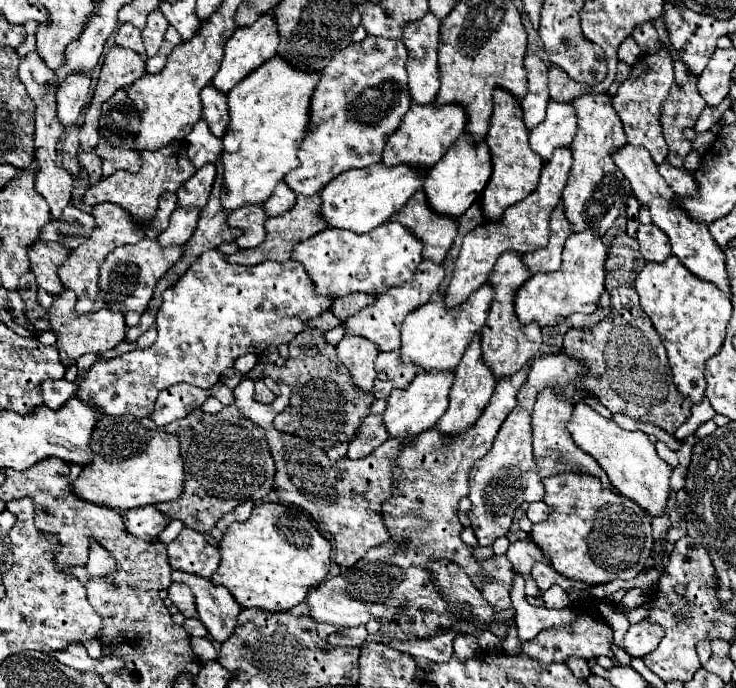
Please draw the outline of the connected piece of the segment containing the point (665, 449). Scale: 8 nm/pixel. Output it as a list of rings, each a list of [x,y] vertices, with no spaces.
[[[656,441],[656,451],[658,451],[658,455],[660,455],[668,465],[672,465],[672,467],[678,465],[678,457],[676,457],[676,453],[674,453],[666,443]]]

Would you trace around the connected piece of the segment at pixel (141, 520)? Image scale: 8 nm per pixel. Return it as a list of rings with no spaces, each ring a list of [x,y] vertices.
[[[154,505],[136,507],[124,515],[126,529],[146,541],[158,541],[158,535],[168,527],[168,523],[168,517]]]

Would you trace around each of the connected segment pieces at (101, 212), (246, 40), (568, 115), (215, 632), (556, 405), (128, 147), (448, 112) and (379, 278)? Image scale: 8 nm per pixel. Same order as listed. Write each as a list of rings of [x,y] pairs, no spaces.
[[[100,203],[94,207],[92,215],[96,217],[96,229],[94,233],[90,235],[90,239],[86,243],[82,243],[80,247],[72,249],[70,257],[66,259],[66,263],[58,269],[58,275],[62,279],[62,283],[76,291],[78,295],[78,303],[76,303],[76,311],[78,313],[88,313],[92,307],[94,307],[94,299],[98,297],[98,281],[100,281],[100,265],[104,263],[106,255],[110,251],[114,251],[116,247],[120,245],[126,245],[126,243],[136,243],[144,237],[148,225],[146,223],[140,223],[136,221],[124,207],[120,205],[114,205],[114,203]]]
[[[272,13],[260,15],[248,27],[238,27],[234,31],[234,35],[228,39],[228,43],[224,45],[224,59],[222,59],[222,65],[220,65],[218,73],[212,79],[212,85],[216,89],[220,89],[222,93],[228,93],[250,71],[254,71],[258,65],[262,65],[264,61],[268,61],[270,57],[274,57],[276,49],[278,49],[278,43],[280,43],[280,33],[276,29],[276,17]]]
[[[548,101],[546,119],[530,131],[530,147],[548,161],[558,147],[570,147],[576,133],[576,111],[572,101]]]
[[[178,571],[174,575],[174,581],[186,583],[192,589],[198,617],[212,635],[212,639],[220,643],[226,641],[232,635],[236,627],[236,617],[242,609],[232,593],[228,593],[224,585],[214,585],[210,579],[186,571]]]
[[[568,383],[562,389],[554,389],[554,387],[548,389],[546,387],[538,393],[538,401],[536,401],[534,411],[532,411],[532,445],[534,445],[534,461],[538,467],[538,475],[540,477],[552,477],[556,473],[592,475],[592,477],[602,481],[604,489],[618,493],[616,487],[610,483],[608,475],[604,473],[604,469],[600,469],[600,465],[594,461],[594,457],[584,453],[582,449],[578,449],[576,443],[572,441],[572,437],[568,435],[566,423],[572,415],[572,409],[574,409],[574,403],[572,403],[574,395],[576,395],[576,385],[572,385],[572,383]]]
[[[118,89],[108,101],[104,101],[102,115],[100,115],[100,141],[96,145],[96,153],[102,159],[104,175],[112,175],[116,169],[126,169],[130,173],[136,173],[140,169],[140,163],[142,163],[140,151],[134,149],[134,141],[140,129],[140,117],[136,115],[138,115],[136,107],[128,97],[126,89]]]
[[[412,103],[408,113],[404,115],[404,121],[396,129],[396,133],[388,137],[388,145],[384,147],[382,161],[386,165],[406,163],[406,165],[416,165],[416,167],[432,167],[436,165],[436,161],[440,161],[440,157],[446,153],[446,149],[458,139],[458,135],[464,129],[466,129],[464,105],[460,103],[454,103],[454,105]]]
[[[386,221],[368,233],[354,233],[348,229],[324,229],[310,239],[298,243],[292,251],[292,259],[300,261],[320,295],[342,297],[352,291],[364,291],[370,295],[384,293],[392,285],[412,281],[422,261],[424,243],[398,221]]]

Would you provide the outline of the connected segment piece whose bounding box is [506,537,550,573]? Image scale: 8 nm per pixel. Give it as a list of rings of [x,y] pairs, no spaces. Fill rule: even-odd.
[[[530,537],[512,543],[510,549],[508,549],[508,553],[506,553],[506,557],[508,557],[508,561],[512,563],[514,571],[518,571],[518,573],[530,573],[530,569],[532,569],[532,565],[534,565],[536,561],[550,563],[550,561],[544,557],[544,553],[540,551],[540,547],[538,547]]]

